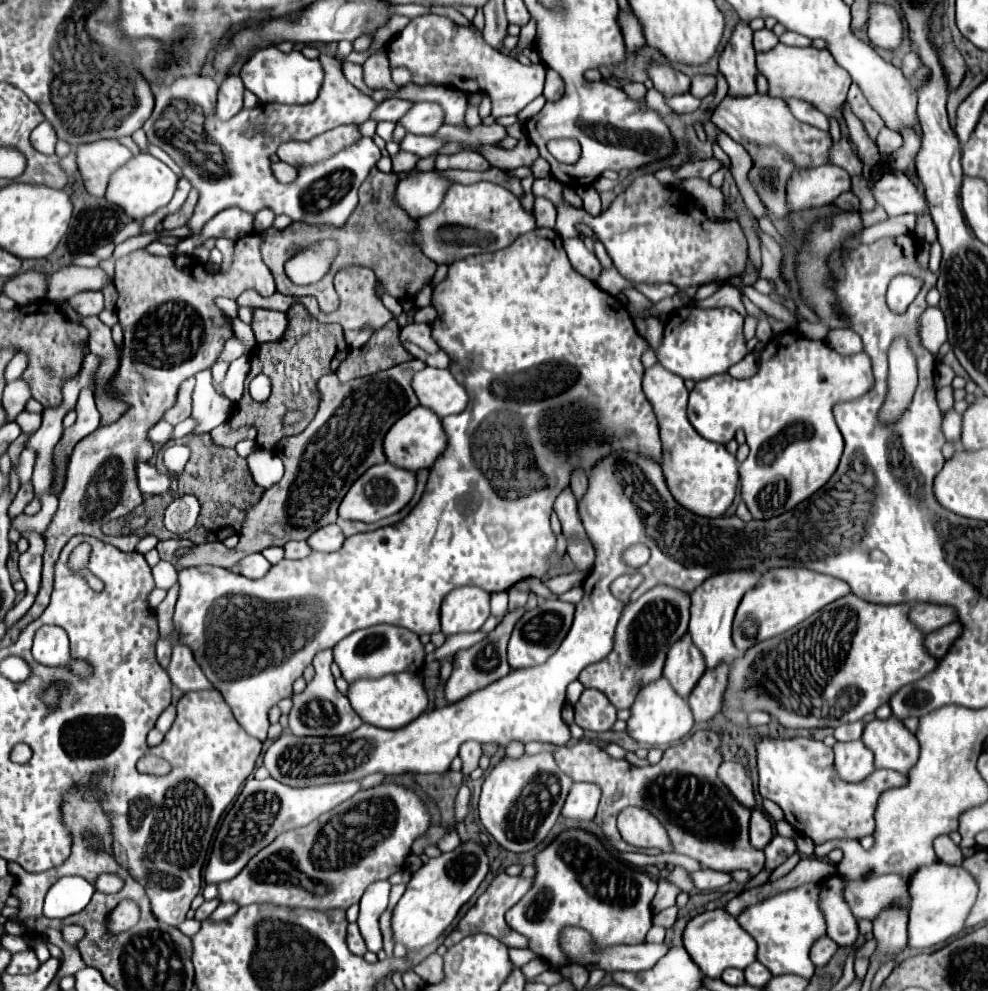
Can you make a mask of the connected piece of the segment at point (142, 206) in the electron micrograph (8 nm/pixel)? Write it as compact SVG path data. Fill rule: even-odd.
M140 153L112 175L112 181L106 191L106 199L120 205L132 219L142 221L144 217L156 213L158 209L166 207L172 201L176 193L176 185L178 185L178 175L168 165L164 165L160 159L148 153Z

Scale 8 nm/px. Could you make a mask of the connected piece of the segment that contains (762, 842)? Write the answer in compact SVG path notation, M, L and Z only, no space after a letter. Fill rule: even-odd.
M752 811L750 819L750 845L754 849L764 849L772 839L772 823L764 811Z

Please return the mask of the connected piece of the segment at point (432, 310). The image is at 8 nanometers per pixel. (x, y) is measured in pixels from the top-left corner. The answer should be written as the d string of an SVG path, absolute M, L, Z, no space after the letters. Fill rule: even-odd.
M430 305L430 307L418 309L418 311L416 311L416 315L414 315L414 321L418 321L418 323L432 323L436 317L438 317L436 307L434 307L434 305Z

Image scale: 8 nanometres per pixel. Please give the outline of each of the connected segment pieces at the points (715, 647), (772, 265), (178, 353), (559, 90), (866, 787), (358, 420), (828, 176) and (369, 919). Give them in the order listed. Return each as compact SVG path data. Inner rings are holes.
M732 571L724 575L714 575L692 593L692 609L690 609L692 619L690 619L688 633L692 637L692 643L700 649L708 669L716 669L720 663L726 663L728 667L732 667L734 661L744 655L732 643L732 621L744 593L758 583L758 577L760 575L750 571Z
M760 233L758 235L760 245L762 245L762 269L760 269L760 277L772 279L776 283L776 291L780 295L784 295L788 291L786 283L780 277L780 263L782 263L782 249L780 245L774 241L774 237Z
M250 233L236 241L232 265L228 271L210 275L196 257L172 255L156 257L144 251L132 251L116 263L116 291L118 291L118 321L124 329L122 363L116 377L110 383L110 393L124 399L130 409L116 423L100 427L84 437L70 455L66 483L60 493L60 505L54 513L46 533L44 569L40 593L30 611L16 621L6 639L16 641L20 631L38 619L50 603L54 587L54 565L62 547L72 535L90 535L104 543L112 543L120 551L136 551L140 538L135 534L106 537L100 527L106 521L128 515L142 503L138 489L136 467L140 461L150 461L154 455L148 431L162 421L164 413L174 407L182 381L196 373L210 369L220 357L224 343L234 335L232 319L216 305L216 297L238 297L244 289L256 289L260 295L270 297L276 293L270 269L262 261L260 253L262 235ZM134 369L138 377L134 375Z
M552 69L546 71L544 97L546 97L546 101L550 101L550 103L556 103L556 101L560 101L560 99L564 97L564 81L562 81L562 77L560 77L556 71L552 71Z
M760 737L756 739L756 767L758 767L758 791L764 799L774 801L782 811L786 821L796 827L800 833L810 837L816 845L830 841L830 839L840 839L840 837L852 837L852 839L862 839L866 835L874 833L874 811L876 811L876 801L878 797L894 787L904 787L908 779L896 771L884 771L878 769L870 777L866 777L860 783L844 783L838 779L834 771L834 753L822 741L816 739L770 739L770 737Z
M410 361L410 363L402 363L400 365L400 375L372 375L372 377L362 377L362 379L354 379L350 383L340 383L336 375L326 375L324 379L318 381L318 391L320 391L320 407L316 417L312 419L312 423L298 435L292 437L284 437L274 453L284 461L284 477L270 487L268 491L264 491L264 495L260 497L260 501L256 505L252 505L252 509L248 509L242 531L240 531L240 543L234 549L228 549L221 541L212 541L212 543L202 543L202 545L194 545L188 539L168 539L168 541L160 541L156 545L160 559L164 561L174 561L174 553L178 547L192 547L192 553L188 557L180 559L180 567L196 567L196 565L216 565L216 567L224 567L230 569L234 563L238 563L240 559L244 559L246 555L252 555L256 551L262 551L266 547L272 545L284 545L288 541L294 539L308 539L316 529L336 523L338 519L338 507L340 501L346 497L348 489L352 487L352 483L372 465L384 463L386 455L384 455L384 437L388 433L388 429L400 419L404 417L408 411L412 411L414 407L418 407L418 397L412 389L412 377L424 369L424 361Z
M798 167L792 171L786 185L788 215L834 203L844 191L850 191L850 175L842 167Z
M376 881L366 889L366 893L360 899L358 927L366 941L368 951L372 951L372 953L378 953L382 949L382 933L378 927L378 919L388 907L390 887L392 885L388 881Z

